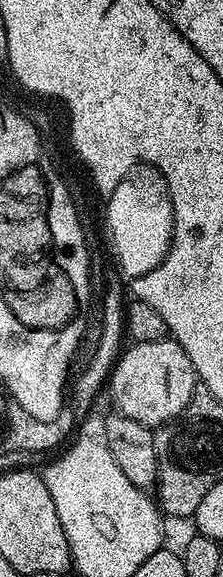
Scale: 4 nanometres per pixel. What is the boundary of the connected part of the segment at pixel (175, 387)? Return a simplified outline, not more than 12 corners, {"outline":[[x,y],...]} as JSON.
{"outline":[[173,339],[135,343],[109,391],[122,416],[158,427],[197,389]]}

